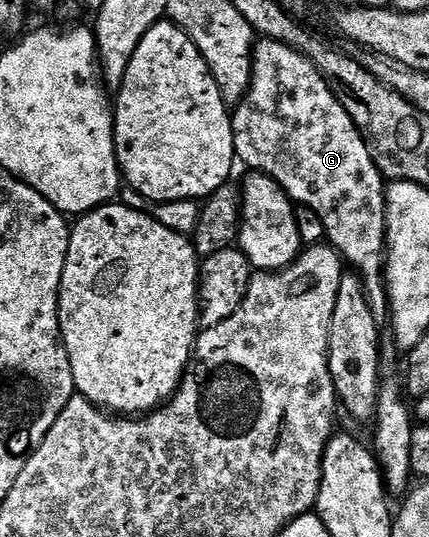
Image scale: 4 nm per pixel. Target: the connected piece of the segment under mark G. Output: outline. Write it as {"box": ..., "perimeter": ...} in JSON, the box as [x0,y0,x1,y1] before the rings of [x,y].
{"box":[232,38,389,320],"perimeter":[[[261,38],[253,47],[253,75],[251,76],[251,84],[249,91],[245,94],[245,99],[235,107],[232,111],[233,119],[233,152],[238,159],[241,158],[250,167],[250,171],[258,174],[265,174],[269,178],[274,178],[283,189],[285,194],[298,207],[306,206],[313,214],[321,217],[321,226],[325,229],[328,245],[341,256],[346,263],[349,262],[354,271],[363,279],[365,284],[365,295],[369,298],[369,307],[373,309],[373,314],[378,320],[386,317],[389,309],[389,300],[386,297],[386,287],[383,285],[383,271],[386,269],[386,224],[385,224],[385,191],[387,189],[387,179],[381,173],[381,169],[375,164],[373,152],[370,143],[366,142],[360,130],[351,120],[351,116],[343,108],[343,104],[339,104],[339,100],[331,92],[331,88],[327,88],[327,84],[323,80],[323,76],[319,76],[319,72],[313,66],[312,62],[303,57],[295,48],[291,48],[282,42],[276,42],[270,38]]]}

